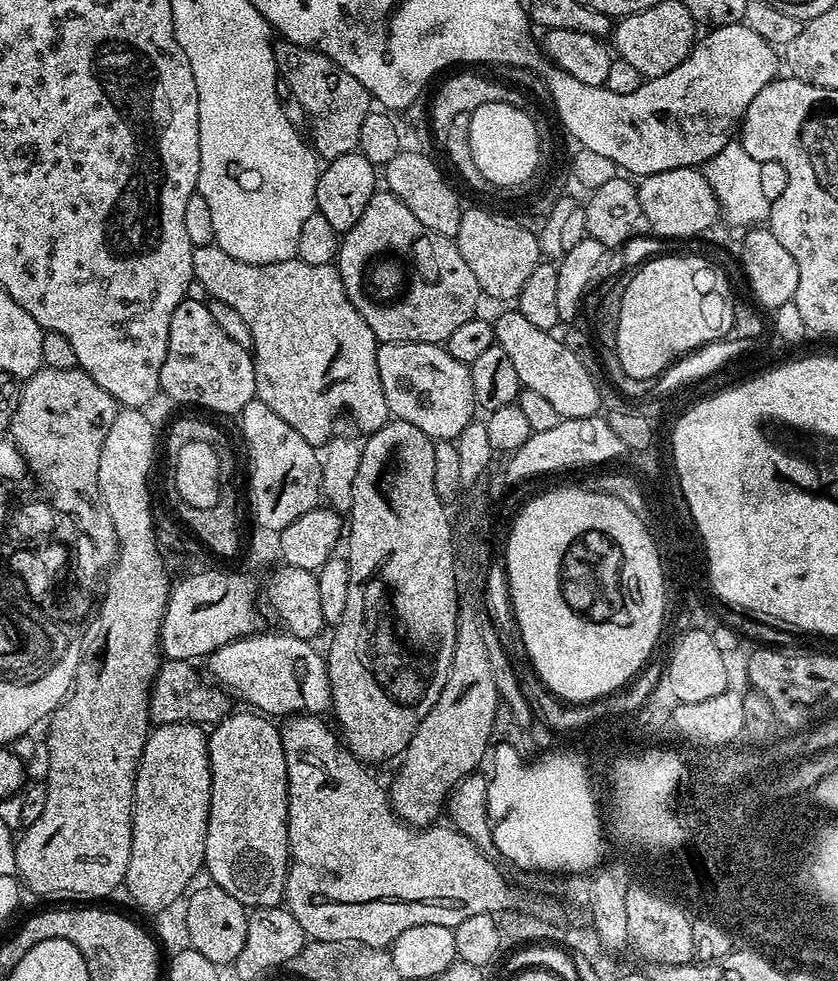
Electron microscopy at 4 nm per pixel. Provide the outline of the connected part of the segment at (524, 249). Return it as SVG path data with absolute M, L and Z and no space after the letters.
M465 207L461 211L454 243L487 299L489 296L492 300L515 301L522 286L526 286L526 278L530 278L530 274L534 274L542 262L540 237L533 229L531 232L518 221L508 216L499 216L496 212L487 212L484 208Z

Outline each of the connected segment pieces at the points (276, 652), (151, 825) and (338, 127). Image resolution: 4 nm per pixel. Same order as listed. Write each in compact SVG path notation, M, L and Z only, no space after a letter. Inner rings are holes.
M291 634L240 636L207 657L208 672L219 687L241 696L245 705L269 718L287 718L300 713L324 714L332 707L325 657L315 643Z
M161 724L153 727L144 741L140 764L136 767L130 866L126 866L123 883L131 901L145 908L149 914L160 912L183 897L193 887L192 879L202 872L211 793L212 771L208 768L208 738L205 729L199 724Z
M281 39L279 43L274 48L276 70L279 79L290 86L294 100L300 103L301 110L312 123L310 144L317 157L327 162L342 158L342 154L357 151L362 122L374 104L366 86L362 86L362 82L358 82L354 74L346 74L346 70L342 70L338 62L334 62L317 48L303 48L285 39Z

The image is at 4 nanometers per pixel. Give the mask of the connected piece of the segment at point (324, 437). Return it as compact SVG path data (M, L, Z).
M211 243L201 248L193 248L192 275L195 283L201 284L209 292L207 295L211 299L226 302L226 306L231 306L242 317L242 322L246 322L252 339L250 351L253 355L252 365L254 366L254 382L256 383L255 399L266 402L266 406L270 406L270 410L274 410L274 414L278 414L278 418L282 418L282 422L286 422L286 426L294 426L294 430L298 430L298 434L302 434L302 438L306 438L306 442L310 442L314 446L323 446L334 435L335 428L332 427L335 426L336 419L343 412L349 412L352 415L353 422L364 431L364 434L376 432L383 424L388 423L390 419L388 403L386 402L386 394L382 390L382 378L378 378L378 358L376 357L378 341L374 330L370 330L370 326L366 326L362 314L358 314L358 310L354 310L354 306L346 294L346 286L342 286L340 269L336 267L335 263L310 266L310 262L302 262L293 258L273 264L251 264L250 262L242 262L238 258L230 258L230 254L226 254L226 250L217 248L215 243Z

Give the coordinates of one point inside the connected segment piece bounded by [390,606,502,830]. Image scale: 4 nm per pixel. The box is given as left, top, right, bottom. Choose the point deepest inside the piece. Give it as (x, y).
(451, 741)

